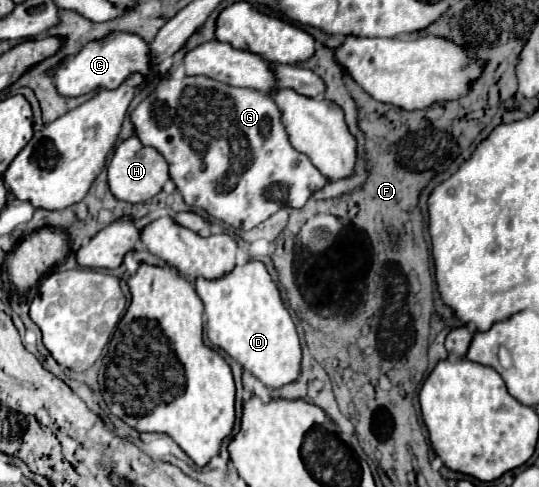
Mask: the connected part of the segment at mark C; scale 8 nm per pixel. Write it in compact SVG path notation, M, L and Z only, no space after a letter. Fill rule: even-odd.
M115 32L103 40L89 42L79 54L73 58L67 58L53 70L53 78L57 84L59 94L63 96L83 96L91 90L101 90L101 88L113 88L119 86L129 74L141 70L145 74L145 84L151 82L159 72L149 70L149 46L135 34L123 34Z

